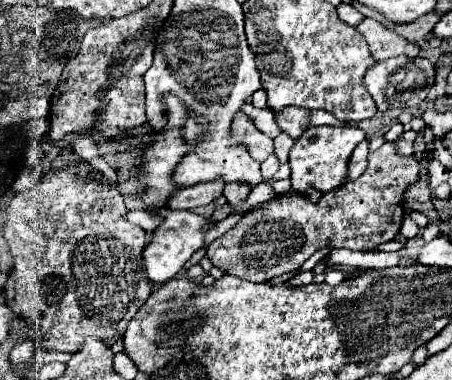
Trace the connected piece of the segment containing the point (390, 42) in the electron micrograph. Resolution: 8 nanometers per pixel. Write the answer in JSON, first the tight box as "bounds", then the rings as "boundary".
{"bounds":[355,18,419,60],"boundary":[[[365,18],[363,22],[359,22],[355,26],[355,30],[367,42],[373,60],[387,60],[387,58],[395,58],[395,56],[401,56],[401,54],[415,58],[419,54],[417,44],[407,42],[405,38],[401,38],[399,34],[385,28],[381,22],[377,22],[373,18]]]}

